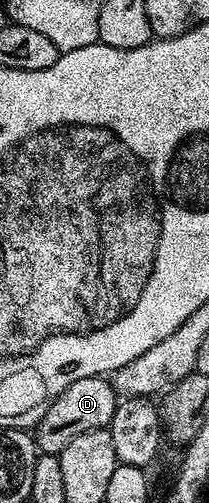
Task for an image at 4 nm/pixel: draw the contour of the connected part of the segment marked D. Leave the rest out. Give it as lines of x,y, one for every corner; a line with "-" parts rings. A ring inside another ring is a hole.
107,377
83,378
74,380
70,388
66,388
52,401
46,416
34,428
34,441
40,454
60,455
74,440
74,436
82,436
82,432
91,430
103,430
111,424
115,408
118,403
116,387

